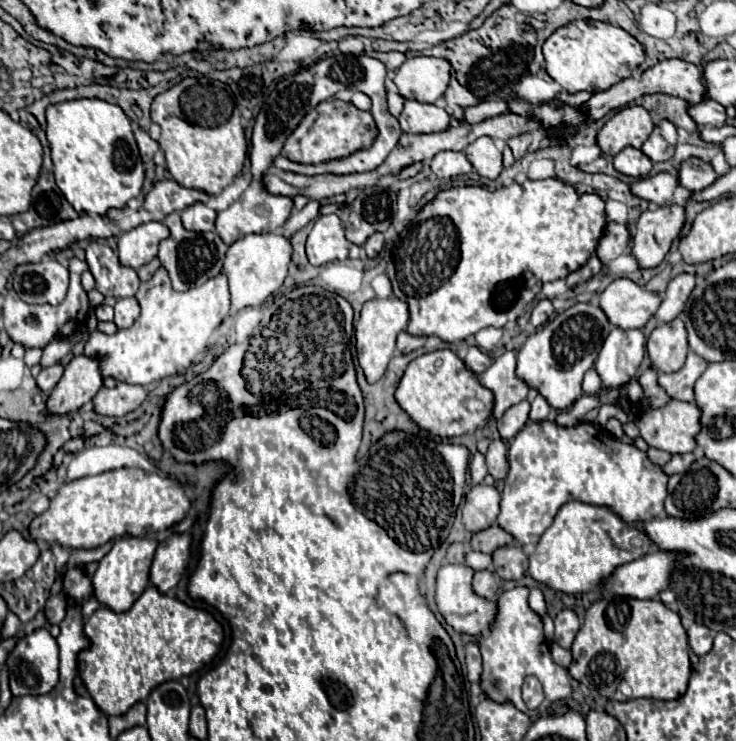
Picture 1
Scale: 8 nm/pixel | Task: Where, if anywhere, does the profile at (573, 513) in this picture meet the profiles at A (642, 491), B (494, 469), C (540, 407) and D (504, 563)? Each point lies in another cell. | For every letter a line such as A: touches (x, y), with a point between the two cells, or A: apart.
A: touches (590, 504)
B: apart
C: apart
D: touches (528, 563)

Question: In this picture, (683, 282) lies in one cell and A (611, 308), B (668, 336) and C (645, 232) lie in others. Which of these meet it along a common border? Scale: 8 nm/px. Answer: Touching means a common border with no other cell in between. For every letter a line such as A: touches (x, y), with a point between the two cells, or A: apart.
A: touches (658, 307)
B: touches (669, 321)
C: apart

